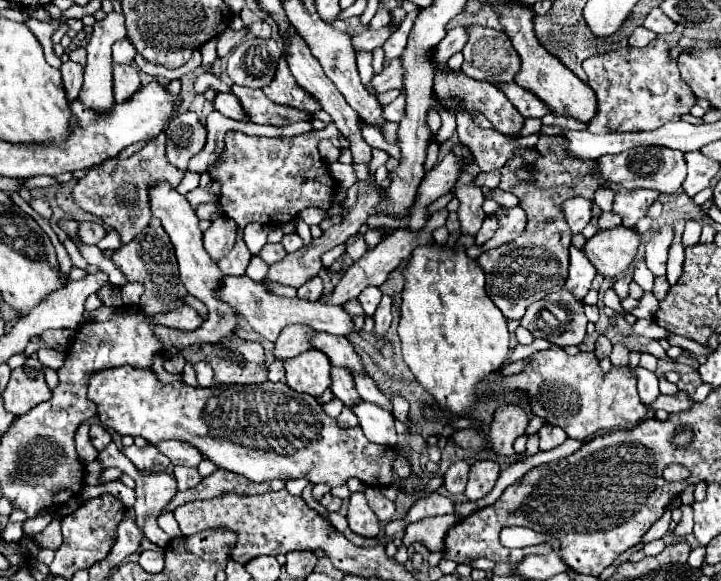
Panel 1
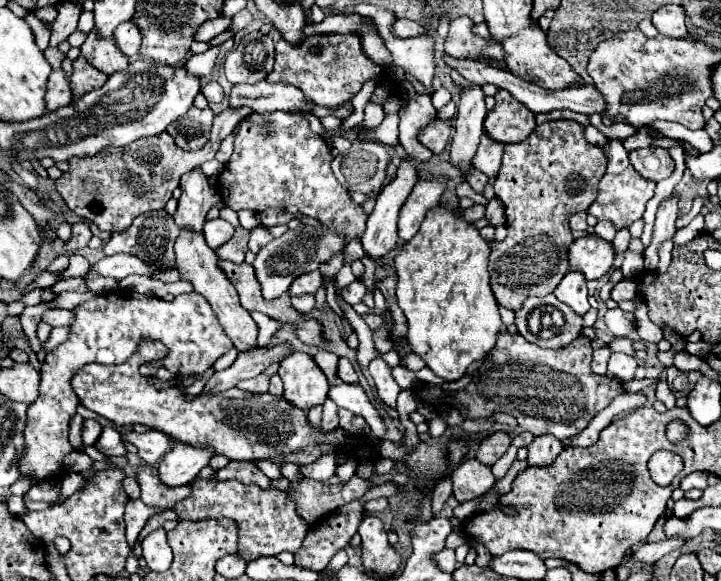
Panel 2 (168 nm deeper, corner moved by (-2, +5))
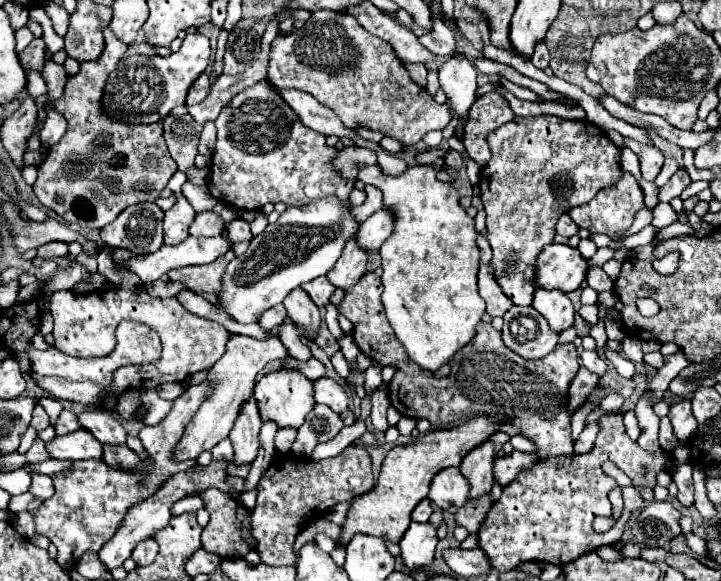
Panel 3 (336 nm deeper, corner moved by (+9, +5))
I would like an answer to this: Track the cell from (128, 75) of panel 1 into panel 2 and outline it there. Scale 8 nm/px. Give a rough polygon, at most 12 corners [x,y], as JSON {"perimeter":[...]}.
{"perimeter":[[96,29],[80,49],[106,75],[128,67],[114,37],[100,39]]}

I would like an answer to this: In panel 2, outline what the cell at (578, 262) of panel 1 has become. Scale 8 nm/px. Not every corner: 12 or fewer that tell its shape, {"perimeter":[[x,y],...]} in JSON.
{"perimeter":[[566,273],[554,295],[578,315],[590,309],[586,281]]}

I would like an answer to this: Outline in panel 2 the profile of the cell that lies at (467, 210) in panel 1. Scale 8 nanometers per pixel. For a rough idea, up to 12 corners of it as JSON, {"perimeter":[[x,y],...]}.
{"perimeter":[[450,71],[462,87],[452,163],[462,175],[484,133],[486,103],[476,83]]}

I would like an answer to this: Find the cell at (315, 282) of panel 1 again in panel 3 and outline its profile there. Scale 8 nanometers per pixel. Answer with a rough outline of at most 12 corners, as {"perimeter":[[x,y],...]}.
{"perimeter":[[271,307],[261,315],[259,325],[265,331],[281,325],[287,317],[285,307]]}

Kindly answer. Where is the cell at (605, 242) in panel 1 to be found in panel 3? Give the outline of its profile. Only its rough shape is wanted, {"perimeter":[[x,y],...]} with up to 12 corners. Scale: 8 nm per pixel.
{"perimeter":[[551,243],[537,257],[537,287],[565,293],[589,269],[577,247]]}

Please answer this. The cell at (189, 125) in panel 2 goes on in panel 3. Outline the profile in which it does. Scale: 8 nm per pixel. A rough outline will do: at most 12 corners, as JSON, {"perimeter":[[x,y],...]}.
{"perimeter":[[167,115],[163,139],[179,171],[197,155],[201,125],[191,115]]}

